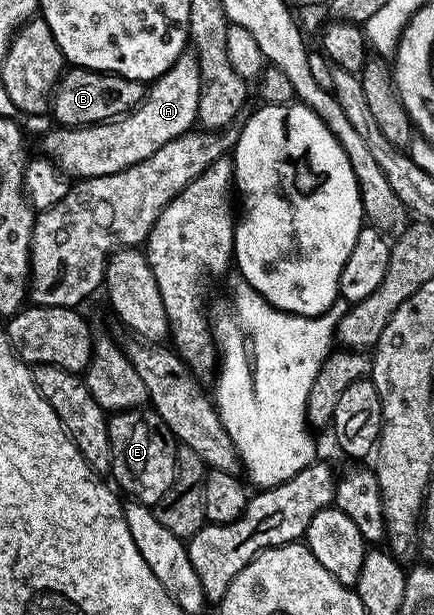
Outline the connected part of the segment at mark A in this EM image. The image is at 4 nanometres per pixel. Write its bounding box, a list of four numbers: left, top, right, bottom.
[42,54,200,178]

